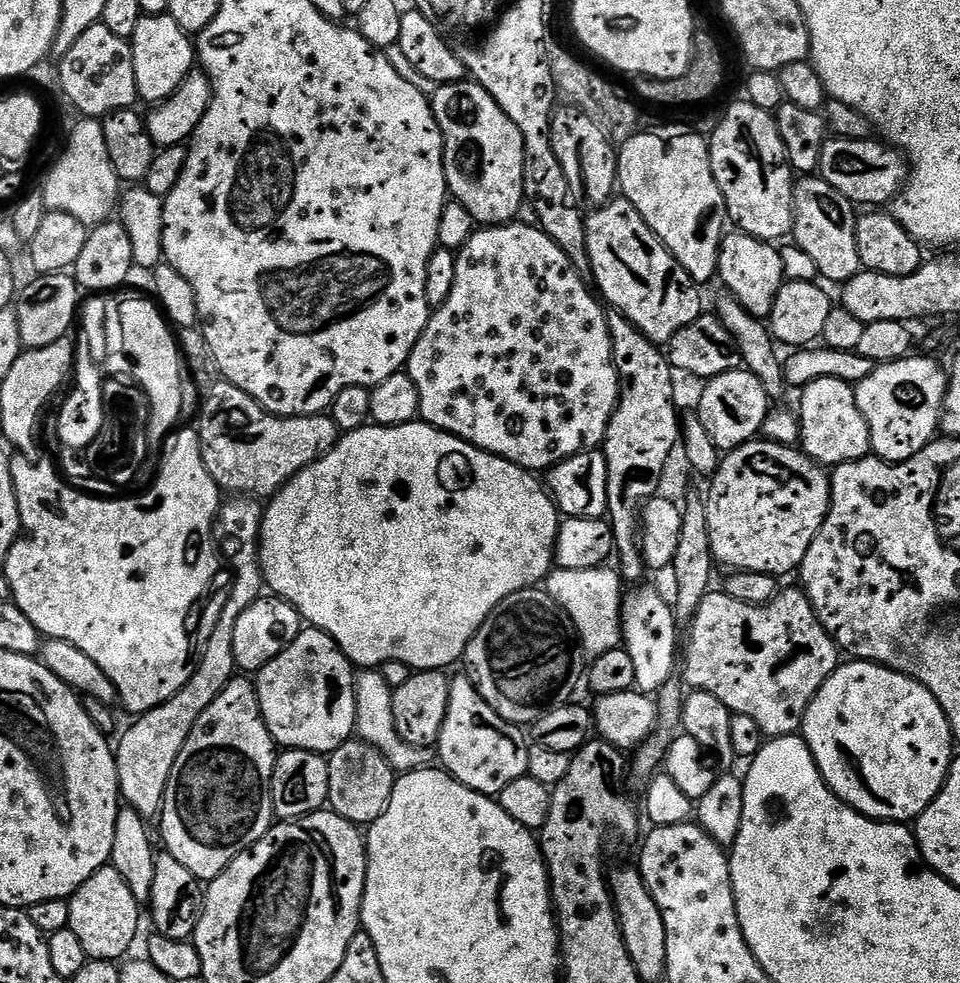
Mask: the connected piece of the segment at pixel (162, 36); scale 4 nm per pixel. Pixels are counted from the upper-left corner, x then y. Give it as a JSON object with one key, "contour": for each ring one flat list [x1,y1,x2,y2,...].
{"contour":[[167,14,141,15,130,43,134,54,137,97,141,101,149,100,149,105,152,106,170,98,170,94,174,94,174,90,178,90,178,86,182,86,182,82,194,70,198,60,193,37,184,32,182,26,178,26,178,22,174,22,174,18,170,18]]}

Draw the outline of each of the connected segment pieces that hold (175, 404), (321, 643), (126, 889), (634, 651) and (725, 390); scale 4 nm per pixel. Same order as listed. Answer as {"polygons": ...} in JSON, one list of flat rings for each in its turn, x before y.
{"polygons":[[[145,298,141,304,124,304,124,340,128,340,128,352,140,364,140,380,144,380,144,396,148,400,148,447,152,450,159,449,181,423,182,365,171,331,163,311,151,299]],[[305,627,261,672,255,673,254,683,260,713,273,740,281,749,297,748,307,752,330,754,338,746,353,739,356,732,356,677,354,666,346,654,321,628]],[[110,866,97,870,90,878,86,878,86,882,82,882,79,890,68,900,68,905,70,922,67,928,74,930,89,960,120,962,129,955,127,952,140,932,142,905,134,898,134,894,130,894,130,886,126,886,118,870]],[[644,588,641,592,632,592,623,597,620,605,620,630,622,633,622,646,634,661,635,691,645,694,658,694,668,680,673,679,678,668,678,644,676,648,676,631,678,625,676,614,671,603,664,601,664,596,656,588]],[[746,370,727,372,716,376,703,385,704,393,700,396,698,415,706,434,714,438,714,446,721,453,727,454,733,448,742,446,761,435,764,419,770,410,770,401,762,382]]]}

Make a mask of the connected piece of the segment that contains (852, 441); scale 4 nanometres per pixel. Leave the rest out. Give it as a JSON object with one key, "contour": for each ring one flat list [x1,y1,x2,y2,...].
{"contour":[[836,377,818,378,799,393,800,443,799,447,821,466,835,466,862,460,872,452,872,439,866,418,858,410,856,390,851,383]]}

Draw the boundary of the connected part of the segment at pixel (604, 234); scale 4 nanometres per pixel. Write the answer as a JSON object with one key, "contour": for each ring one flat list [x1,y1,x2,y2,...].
{"contour":[[613,198,587,217,586,248,592,267,592,280,599,295,623,314,648,340,667,345,690,322,702,314,697,281,682,270,670,250,656,237,654,230,634,210,629,200]]}

